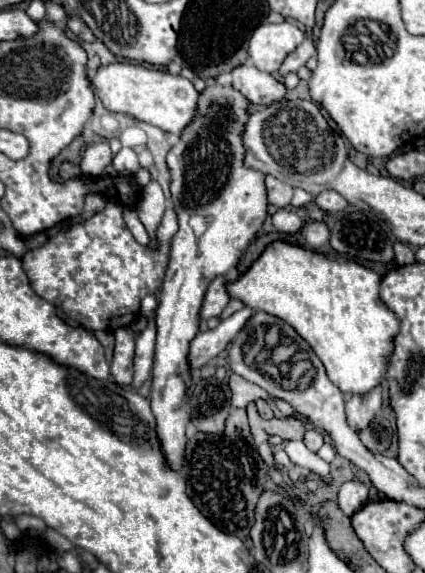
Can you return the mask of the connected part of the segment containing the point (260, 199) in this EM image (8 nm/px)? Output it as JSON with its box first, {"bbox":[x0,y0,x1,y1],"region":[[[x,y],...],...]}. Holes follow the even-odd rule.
{"bbox":[151,80,267,470],"region":[[[213,80],[209,86],[205,86],[203,92],[199,92],[197,114],[183,128],[179,142],[167,154],[167,168],[171,174],[171,200],[177,212],[179,230],[171,238],[167,272],[157,294],[157,348],[153,364],[151,408],[157,418],[157,434],[161,438],[165,458],[173,470],[181,468],[187,444],[187,386],[191,380],[187,348],[197,334],[199,308],[205,290],[217,276],[226,274],[228,281],[237,280],[239,273],[233,266],[237,266],[239,256],[255,238],[267,216],[265,174],[253,168],[245,168],[243,164],[243,132],[247,120],[249,100],[233,86],[225,86]],[[193,216],[207,218],[207,226],[201,234],[197,234],[189,224]]]}

